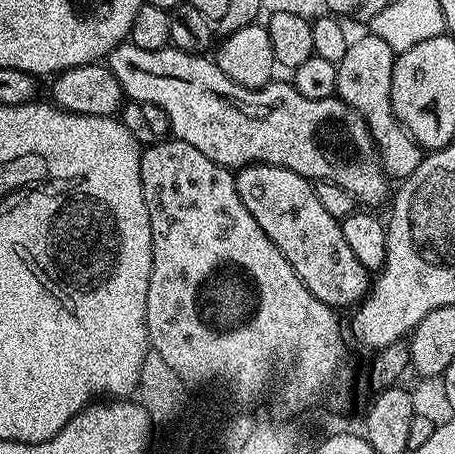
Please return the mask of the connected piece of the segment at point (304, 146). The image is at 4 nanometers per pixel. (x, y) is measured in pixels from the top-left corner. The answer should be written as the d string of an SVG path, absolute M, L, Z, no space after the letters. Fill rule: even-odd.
M122 43L109 52L107 64L111 72L115 75L115 79L119 79L121 84L121 92L128 100L146 101L147 103L155 103L155 107L163 107L163 111L167 111L167 119L172 136L176 140L183 143L191 143L191 147L195 147L195 151L203 151L203 155L207 155L207 159L211 159L215 163L226 167L240 167L243 165L278 165L287 171L295 171L300 177L307 177L314 182L330 181L338 184L339 187L345 188L351 194L357 203L365 207L377 207L373 205L381 205L390 200L391 197L391 178L385 171L383 158L373 142L371 131L367 127L367 123L360 115L356 113L347 102L342 101L340 97L334 95L327 99L303 99L303 95L299 95L299 91L292 83L285 85L280 79L274 79L268 85L259 87L258 89L248 89L239 83L235 83L231 79L227 79L227 75L223 75L223 71L219 71L216 60L212 56L202 55L199 53L188 53L187 51L179 51L172 47L160 49L159 51L143 51L139 47L135 47L132 43Z

